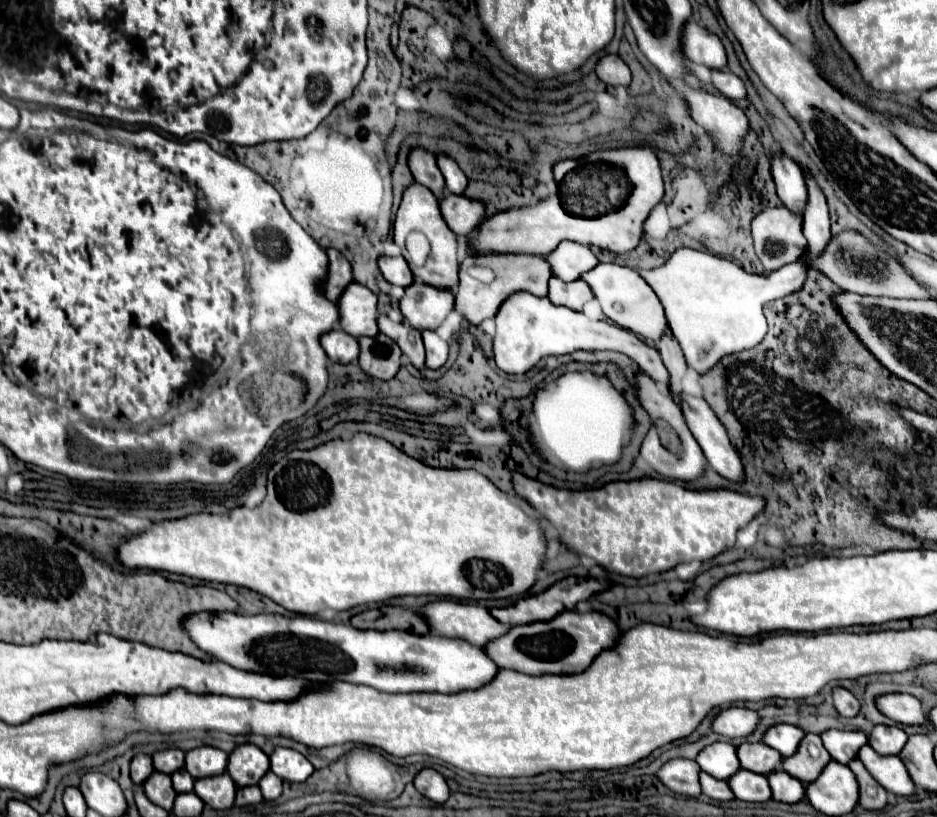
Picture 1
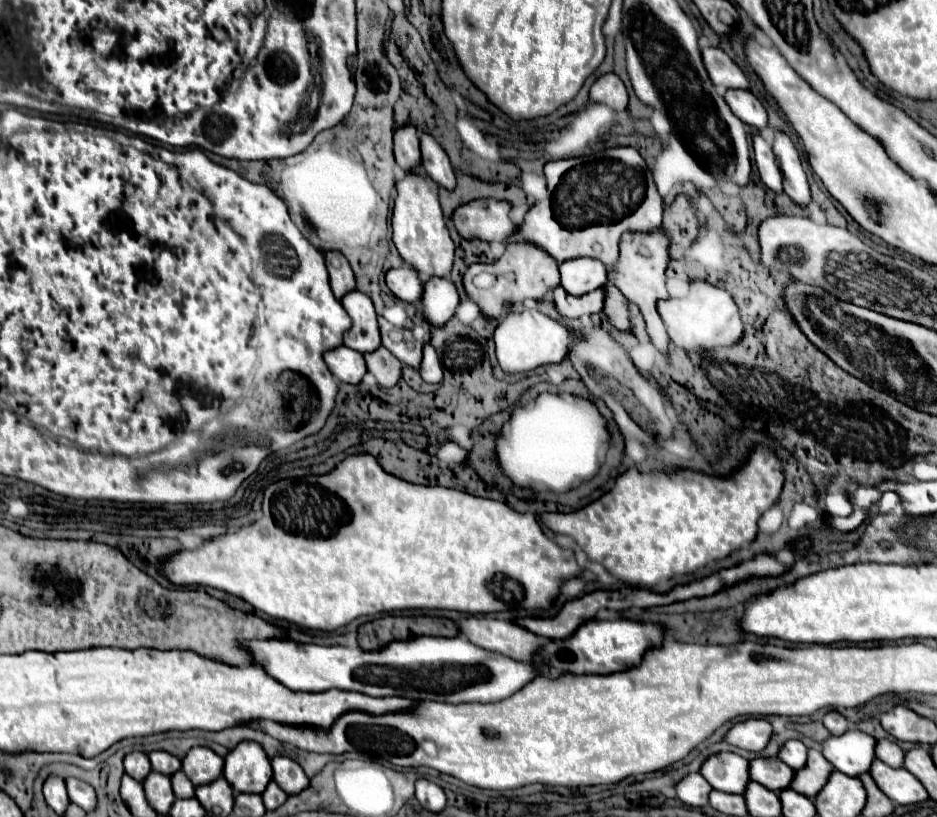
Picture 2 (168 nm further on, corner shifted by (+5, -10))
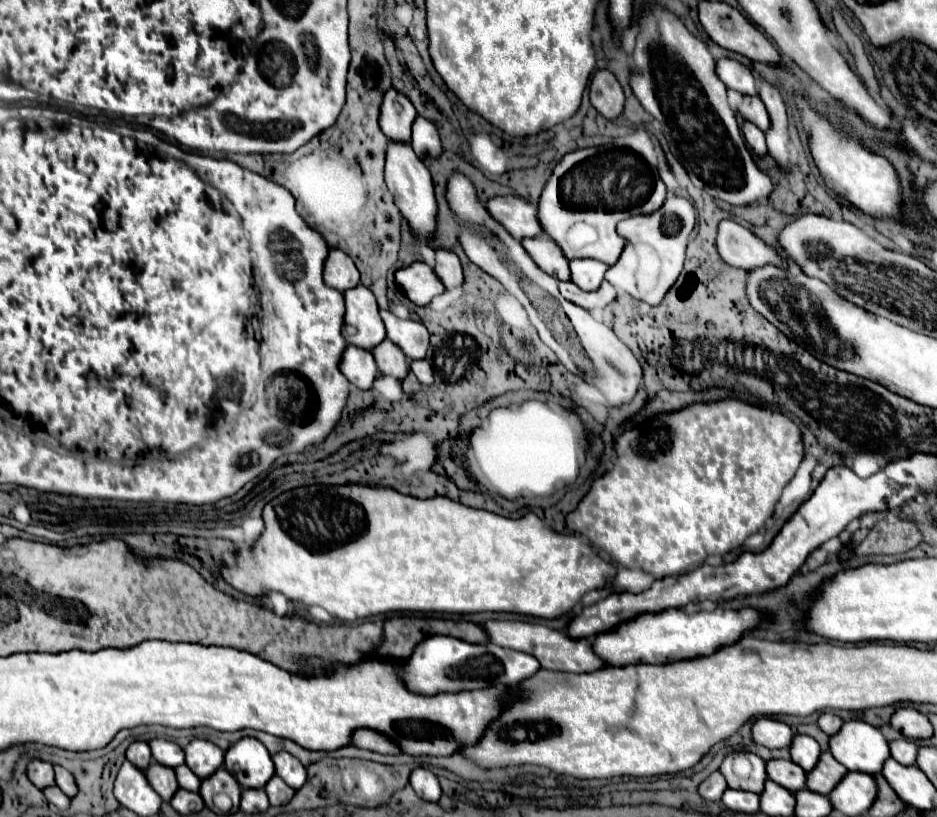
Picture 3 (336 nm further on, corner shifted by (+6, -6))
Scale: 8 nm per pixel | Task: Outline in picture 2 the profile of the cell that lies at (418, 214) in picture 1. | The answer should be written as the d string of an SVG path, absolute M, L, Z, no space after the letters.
M417 172L417 174L405 174L397 178L395 190L397 190L397 196L393 206L393 242L401 258L407 264L411 264L419 274L439 276L439 278L449 276L455 244L449 236L449 230L441 212L437 184L429 176Z

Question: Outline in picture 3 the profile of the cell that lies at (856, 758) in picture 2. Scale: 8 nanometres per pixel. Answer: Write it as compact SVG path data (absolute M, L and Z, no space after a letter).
M862 720L844 722L840 732L830 736L830 752L848 770L866 774L880 772L886 758L890 758L886 738Z

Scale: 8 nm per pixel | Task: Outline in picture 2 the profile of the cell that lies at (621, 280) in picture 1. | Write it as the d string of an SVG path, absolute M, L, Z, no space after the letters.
M607 282L605 286L607 290L607 300L605 300L605 312L609 316L609 320L613 322L613 326L617 326L619 330L627 330L629 328L629 310L627 310L627 298L613 286Z

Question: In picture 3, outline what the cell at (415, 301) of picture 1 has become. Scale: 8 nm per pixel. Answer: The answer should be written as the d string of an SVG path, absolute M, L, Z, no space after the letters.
M438 250L436 252L436 266L434 266L436 276L440 278L440 282L444 284L446 290L452 288L460 288L464 282L464 274L462 274L462 266L460 260L454 252L450 250Z

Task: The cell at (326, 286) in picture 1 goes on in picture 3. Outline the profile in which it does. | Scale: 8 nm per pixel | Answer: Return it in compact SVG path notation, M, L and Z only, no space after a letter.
M332 248L324 262L324 282L334 290L344 292L360 284L360 274L348 254L338 248Z

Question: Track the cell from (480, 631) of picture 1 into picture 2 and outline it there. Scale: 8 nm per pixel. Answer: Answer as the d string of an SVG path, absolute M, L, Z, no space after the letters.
M463 618L459 622L461 634L467 636L473 644L501 652L509 658L531 662L535 660L541 640L537 634L527 632L523 626L511 620L493 620L493 618Z

